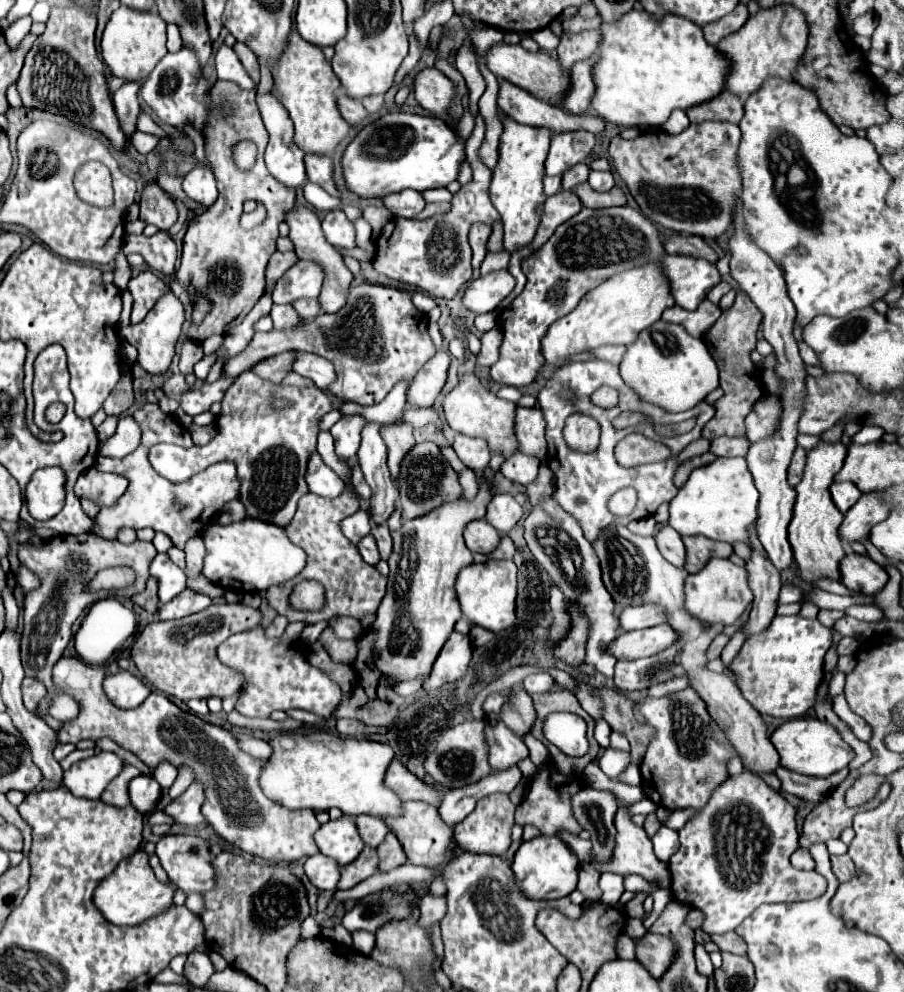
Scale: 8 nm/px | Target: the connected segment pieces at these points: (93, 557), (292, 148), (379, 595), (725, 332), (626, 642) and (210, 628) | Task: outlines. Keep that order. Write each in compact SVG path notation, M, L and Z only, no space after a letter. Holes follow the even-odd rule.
M81 534L81 536L55 536L51 540L45 540L41 546L33 546L33 544L21 544L19 546L19 562L21 566L29 568L37 578L39 578L39 586L25 592L25 598L23 598L23 640L21 640L21 662L23 662L23 668L25 668L25 676L33 676L37 678L39 682L45 684L47 692L49 694L55 694L51 698L51 706L49 706L49 716L55 718L55 720L61 720L61 722L69 722L73 718L77 718L79 714L79 706L77 706L77 700L73 700L71 696L67 694L61 694L57 690L57 686L53 684L53 678L51 678L51 668L53 664L61 658L65 646L69 644L69 640L73 638L73 624L77 622L77 618L97 600L101 598L109 598L109 596L115 596L115 594L121 594L121 596L133 596L137 592L141 592L145 588L145 580L149 578L149 564L153 560L153 556L157 554L155 546L151 542L143 542L143 540L135 540L133 544L121 544L119 540L105 540L97 534ZM115 566L129 566L135 570L137 578L131 586L115 592L115 590L91 590L89 588L89 582L93 580L93 576L99 572L99 570L105 570L105 568L115 568Z
M273 92L257 94L257 106L259 106L259 112L261 112L263 124L269 132L269 144L267 144L267 150L265 150L265 164L267 164L269 172L273 174L273 178L283 182L285 186L301 186L307 180L305 164L303 164L303 152L297 150L297 146L293 144L293 122L289 118L287 110L283 108L281 102L277 102Z
M347 488L345 494L341 494L341 498L335 500L327 500L327 498L317 498L315 494L305 494L305 498L301 498L297 514L293 518L293 522L285 528L289 540L297 546L301 546L307 552L307 566L303 568L303 572L293 580L293 582L285 582L281 586L271 586L267 590L267 600L269 604L283 616L289 618L289 622L301 620L305 624L315 624L319 620L329 620L333 616L353 616L353 618L361 618L367 612L375 612L385 596L385 586L387 586L387 578L381 576L377 572L377 568L369 566L359 550L347 542L347 538L341 534L339 522L351 514L355 514L359 510L359 498L355 498L351 494L351 490ZM303 580L317 580L327 594L327 604L323 608L323 612L301 612L301 618L291 618L291 606L289 606L289 594L293 592L293 588L303 582Z
M739 290L737 300L729 310L723 310L719 320L707 330L705 344L715 358L721 372L721 388L723 396L715 402L715 416L703 428L703 438L713 440L717 436L737 436L745 438L745 418L753 412L755 404L765 396L765 386L761 382L761 374L757 374L757 366L751 360L751 352L757 344L757 330L761 326L763 314L753 306L751 298Z
M661 624L645 630L619 634L619 638L613 640L613 644L609 644L609 652L617 660L635 660L645 656L655 656L661 650L673 646L677 640L679 634L669 624Z
M211 604L209 608L191 614L187 618L169 620L169 622L151 622L139 634L133 644L131 658L139 672L151 682L157 690L167 696L175 696L183 702L191 698L229 698L237 694L243 686L243 680L235 670L221 666L217 662L217 646L225 642L231 634L251 630L261 624L261 612L247 608L243 604Z

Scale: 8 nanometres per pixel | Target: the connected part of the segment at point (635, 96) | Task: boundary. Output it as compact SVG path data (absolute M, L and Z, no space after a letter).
M629 10L625 16L613 22L605 22L599 44L599 60L593 66L595 94L591 98L591 112L597 116L621 124L621 126L661 126L675 108L687 110L689 106L711 100L723 90L725 84L725 58L719 50L709 46L703 38L703 30L687 18L661 16L655 18L645 10Z

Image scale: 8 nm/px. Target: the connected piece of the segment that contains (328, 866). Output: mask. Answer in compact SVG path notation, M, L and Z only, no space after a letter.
M315 854L315 856L307 858L303 868L305 868L305 874L311 880L311 884L317 886L319 890L329 890L329 892L337 890L337 882L341 878L341 866L333 858Z

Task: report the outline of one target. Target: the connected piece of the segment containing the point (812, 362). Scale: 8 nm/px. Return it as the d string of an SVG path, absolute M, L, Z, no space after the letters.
M799 342L799 352L801 352L801 358L807 366L821 366L821 362L817 362L819 358L815 356L815 352L805 342Z

